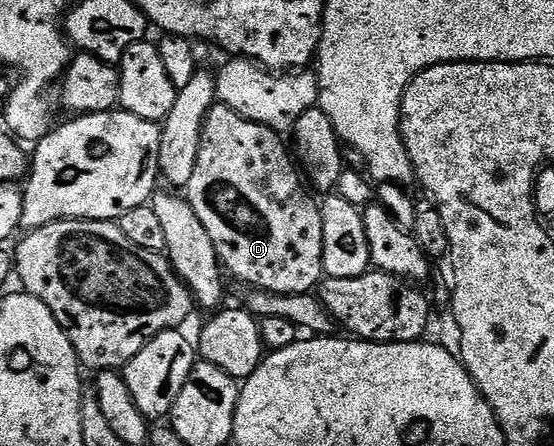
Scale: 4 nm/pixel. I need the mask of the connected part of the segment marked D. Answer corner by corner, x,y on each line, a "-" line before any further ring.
215,104
202,129
202,143
196,156
196,172
192,172
188,187
188,201
196,216
200,216
200,224
208,228
208,236
212,236
212,244
229,275
231,272
258,292
308,294
324,278
322,207
319,199
310,195
311,187
291,147
288,142
286,147
282,138
285,137
279,131
248,120
232,108

